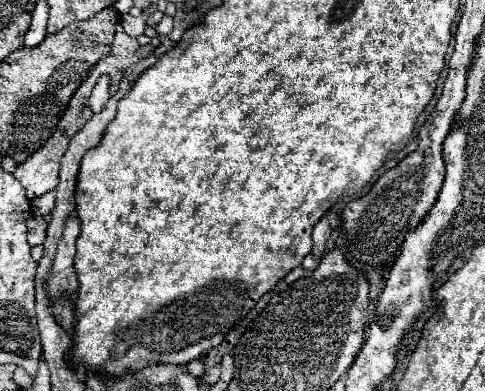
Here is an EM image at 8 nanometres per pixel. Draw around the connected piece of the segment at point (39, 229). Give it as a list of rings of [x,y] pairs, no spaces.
[[[29,216],[27,220],[27,228],[29,228],[29,244],[43,244],[45,240],[45,230],[47,230],[47,222],[43,216]]]

